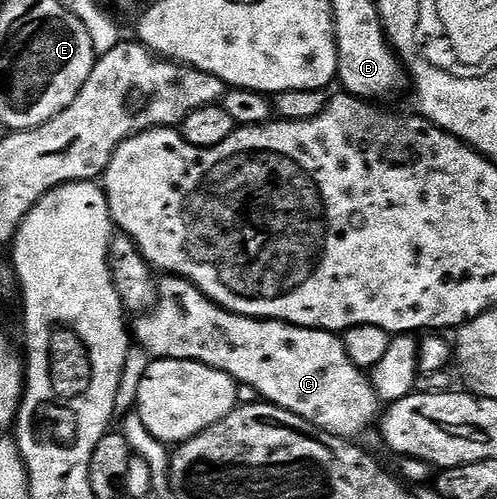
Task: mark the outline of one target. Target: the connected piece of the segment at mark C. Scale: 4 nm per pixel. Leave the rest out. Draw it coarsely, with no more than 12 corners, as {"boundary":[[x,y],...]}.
{"boundary":[[165,275],[134,320],[335,436],[381,411],[337,333],[255,320]]}

